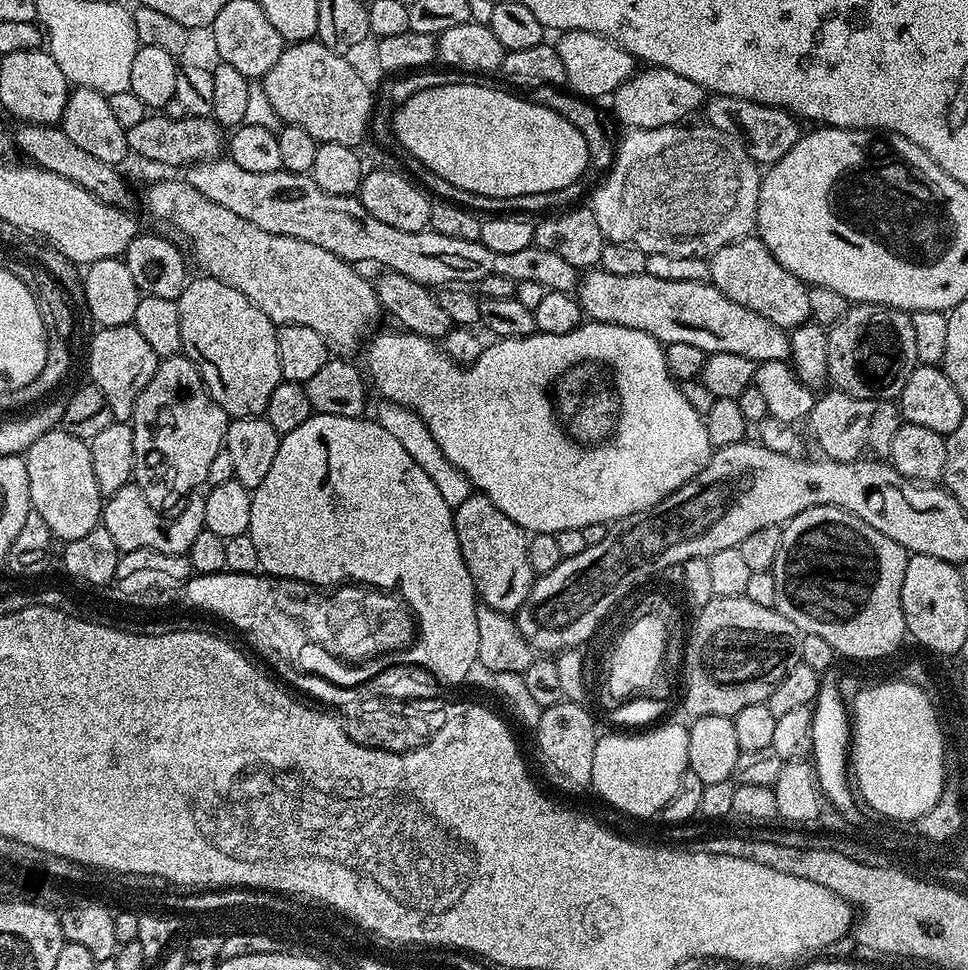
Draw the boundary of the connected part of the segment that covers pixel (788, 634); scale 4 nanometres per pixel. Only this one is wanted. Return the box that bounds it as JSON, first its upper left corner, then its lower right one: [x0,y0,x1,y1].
[684,596,802,717]

